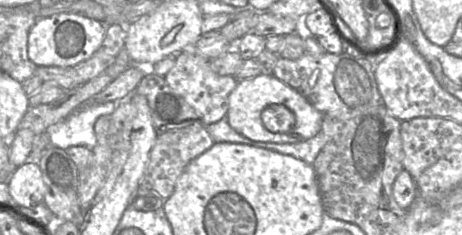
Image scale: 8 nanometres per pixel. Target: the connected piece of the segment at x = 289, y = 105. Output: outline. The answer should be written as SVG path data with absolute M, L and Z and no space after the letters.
M272 74L241 80L228 98L226 120L239 134L259 142L296 143L319 133L324 116L295 89Z

